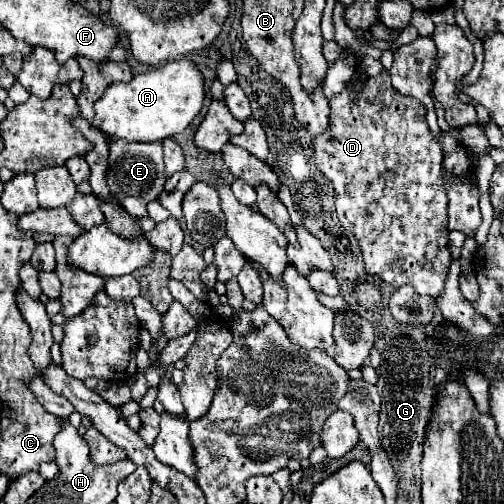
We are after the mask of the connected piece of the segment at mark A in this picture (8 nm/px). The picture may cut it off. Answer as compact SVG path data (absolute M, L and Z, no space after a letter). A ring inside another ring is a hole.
M176 59L136 75L130 83L112 83L94 103L94 127L112 139L154 143L182 133L204 105L204 77L194 61Z

